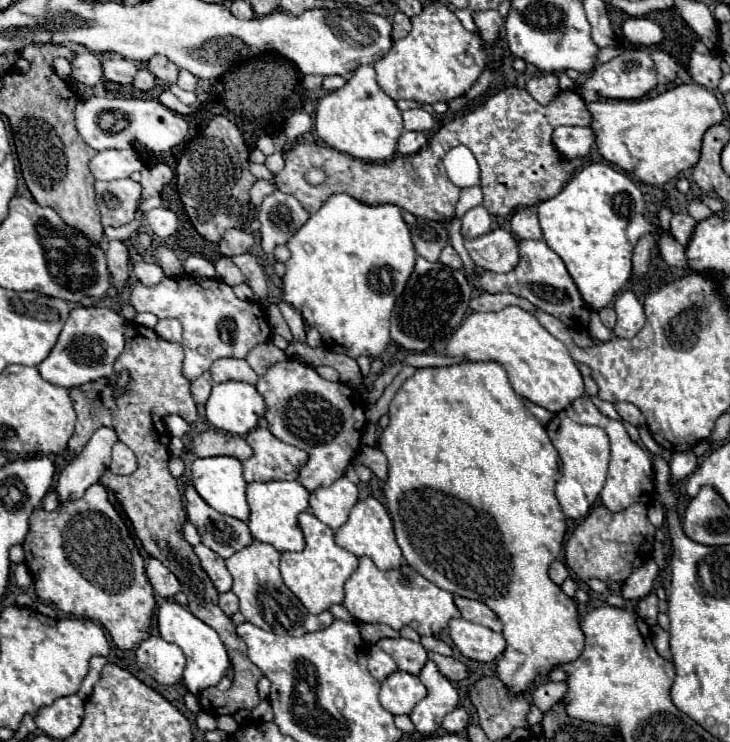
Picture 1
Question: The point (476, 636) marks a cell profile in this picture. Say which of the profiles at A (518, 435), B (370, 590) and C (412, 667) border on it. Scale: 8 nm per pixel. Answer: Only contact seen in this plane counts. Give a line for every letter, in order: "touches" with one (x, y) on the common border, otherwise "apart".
A: touches (504, 649)
B: touches (452, 618)
C: apart

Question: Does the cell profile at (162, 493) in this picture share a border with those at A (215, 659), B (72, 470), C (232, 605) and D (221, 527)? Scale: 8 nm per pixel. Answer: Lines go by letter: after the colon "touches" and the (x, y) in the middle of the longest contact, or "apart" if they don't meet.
A: touches (214, 630)
B: touches (92, 435)
C: touches (220, 607)
D: touches (184, 503)

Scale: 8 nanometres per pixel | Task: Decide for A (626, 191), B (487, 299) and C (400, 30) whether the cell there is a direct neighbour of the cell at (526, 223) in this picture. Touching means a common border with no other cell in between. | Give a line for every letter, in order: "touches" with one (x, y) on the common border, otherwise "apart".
A: touches (539, 222)
B: apart
C: apart

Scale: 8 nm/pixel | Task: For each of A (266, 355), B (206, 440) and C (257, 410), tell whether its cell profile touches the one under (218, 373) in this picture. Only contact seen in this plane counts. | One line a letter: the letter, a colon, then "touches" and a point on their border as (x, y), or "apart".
A: touches (251, 368)
B: apart
C: touches (235, 380)

